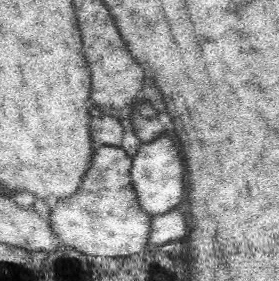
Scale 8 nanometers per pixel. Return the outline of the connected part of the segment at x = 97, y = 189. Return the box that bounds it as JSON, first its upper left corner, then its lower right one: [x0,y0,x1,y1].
[49,146,151,258]

